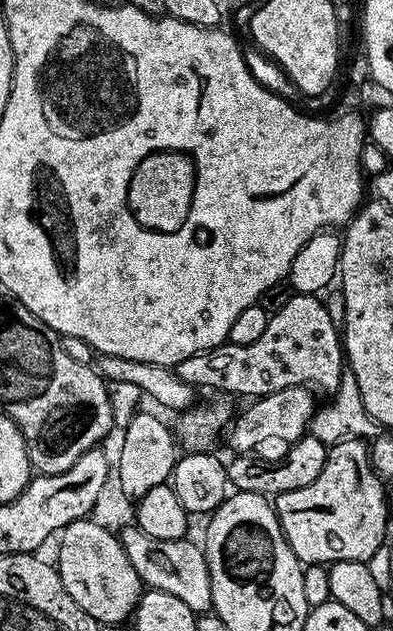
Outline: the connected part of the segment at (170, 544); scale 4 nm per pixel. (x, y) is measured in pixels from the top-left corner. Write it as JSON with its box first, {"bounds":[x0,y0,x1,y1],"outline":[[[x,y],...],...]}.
{"bounds":[119,523,212,615],"outline":[[[133,523],[120,530],[119,536],[121,546],[127,551],[127,559],[131,559],[131,567],[135,567],[142,586],[175,595],[187,603],[187,607],[196,615],[204,615],[212,610],[211,575],[205,550],[198,542],[196,545],[190,539],[155,539],[155,535],[147,535]]]}

